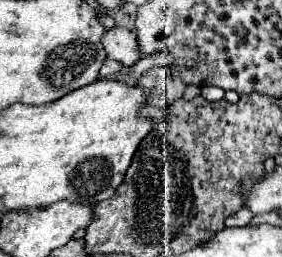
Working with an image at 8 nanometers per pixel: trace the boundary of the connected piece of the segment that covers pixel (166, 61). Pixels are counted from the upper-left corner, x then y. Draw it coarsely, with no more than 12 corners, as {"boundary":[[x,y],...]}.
{"boundary":[[169,50],[141,58],[129,70],[131,76],[139,78],[147,68],[171,66],[173,56]]}

